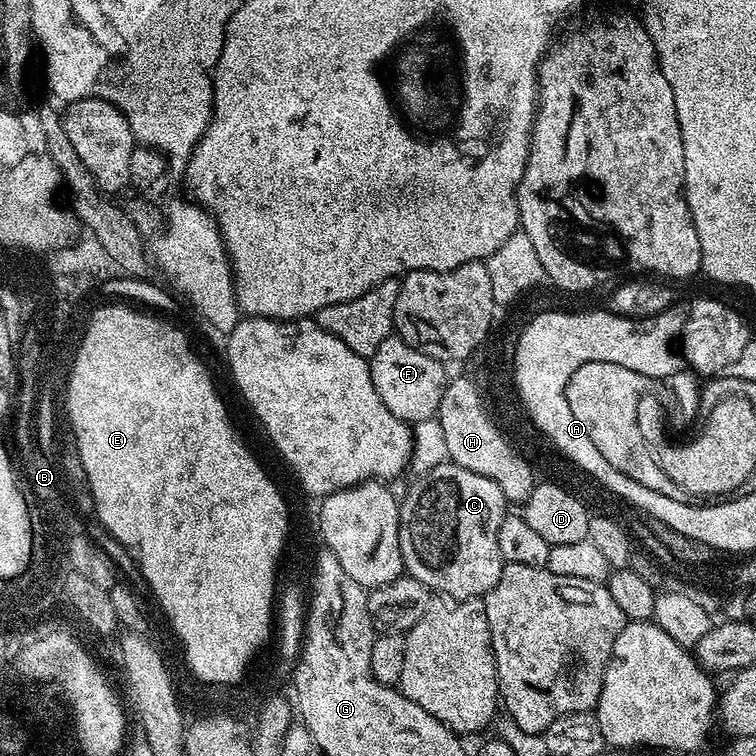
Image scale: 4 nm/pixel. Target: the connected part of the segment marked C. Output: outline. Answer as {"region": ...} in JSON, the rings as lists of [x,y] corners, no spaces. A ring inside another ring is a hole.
{"region":[[[445,462],[423,473],[408,488],[400,500],[400,529],[398,542],[404,559],[404,570],[418,582],[422,582],[433,593],[443,594],[453,600],[483,598],[502,578],[504,559],[498,550],[498,526],[502,526],[506,515],[506,501],[498,482],[474,474],[462,466]]]}

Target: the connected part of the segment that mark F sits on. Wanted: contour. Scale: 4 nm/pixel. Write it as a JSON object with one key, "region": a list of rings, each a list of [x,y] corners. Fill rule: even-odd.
{"region":[[[395,334],[387,336],[382,346],[374,350],[368,365],[374,390],[386,410],[412,426],[419,420],[431,420],[437,415],[446,383],[444,368],[445,365],[441,361],[435,360],[430,354],[422,354],[422,350],[410,346]]]}

